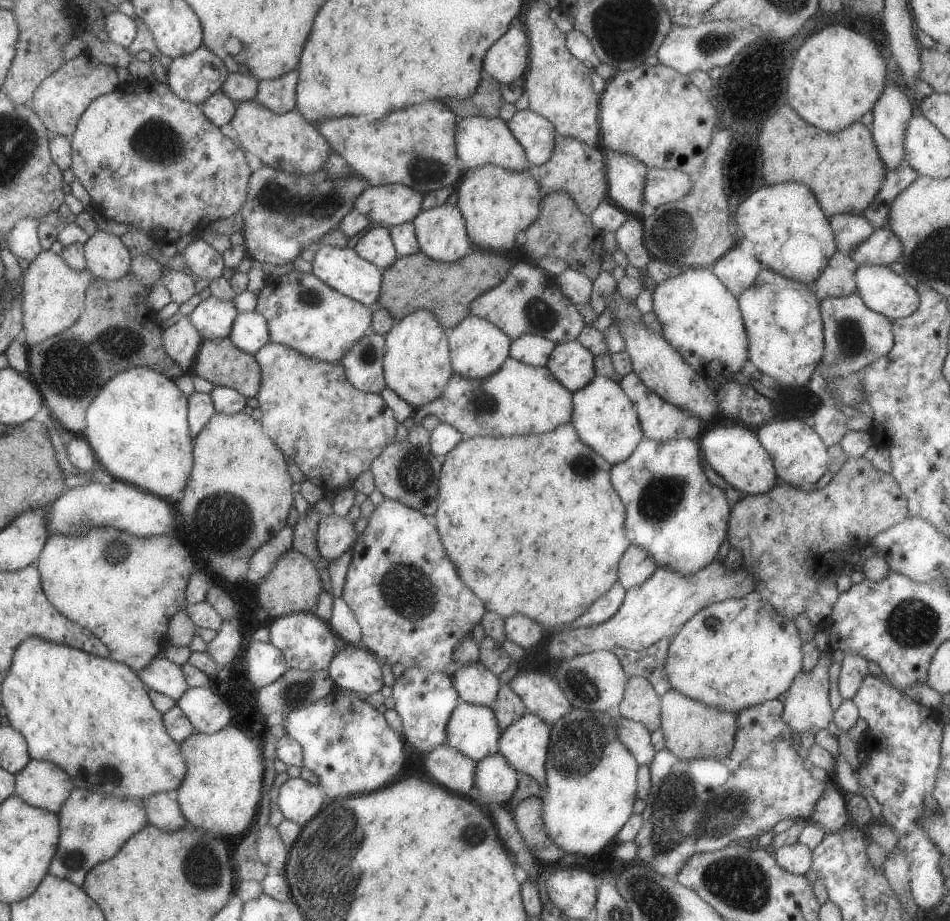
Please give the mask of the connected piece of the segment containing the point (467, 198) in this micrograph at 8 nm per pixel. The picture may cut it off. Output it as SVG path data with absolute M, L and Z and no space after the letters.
M484 165L466 173L456 192L457 207L466 221L468 236L476 248L494 253L510 252L517 245L516 234L525 232L541 213L543 195L539 182L528 169L518 172Z

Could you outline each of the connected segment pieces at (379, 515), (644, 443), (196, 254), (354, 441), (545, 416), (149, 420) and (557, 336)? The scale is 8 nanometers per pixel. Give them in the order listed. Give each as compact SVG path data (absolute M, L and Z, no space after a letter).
M385 498L368 522L353 546L341 596L360 623L360 646L372 651L382 664L392 666L400 662L406 669L416 665L431 673L448 671L453 662L454 649L472 634L475 626L481 624L487 611L484 603L462 582L455 564L447 557L431 518L401 502Z
M643 437L630 458L611 468L613 487L626 507L625 527L631 544L646 549L659 567L685 577L715 560L731 517L725 490L706 477L700 452L695 439L660 442Z
M202 240L189 244L182 256L190 270L196 276L206 280L213 281L222 277L222 272L226 268L223 256L210 244Z
M266 343L254 355L261 368L261 387L257 394L262 411L263 430L285 454L299 465L311 482L327 493L338 494L352 487L354 481L371 468L372 461L395 439L400 424L381 393L363 393L346 376L344 365L313 359L289 346Z
M509 356L498 372L485 379L467 379L453 372L444 392L436 400L415 410L412 417L415 422L421 424L427 414L437 416L442 423L450 423L464 438L537 435L572 422L573 392L569 391L547 366L527 365Z
M132 367L115 374L96 393L86 410L84 433L99 467L118 479L162 498L175 490L184 490L194 466L193 436L187 419L189 397L174 380L150 367Z
M516 262L507 277L470 303L471 314L503 330L512 340L522 335L538 335L555 343L576 341L585 327L579 308L560 288L556 277L546 276L542 268L530 262Z

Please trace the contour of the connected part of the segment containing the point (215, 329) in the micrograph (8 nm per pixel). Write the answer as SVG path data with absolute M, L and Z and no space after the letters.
M212 295L194 308L189 319L203 340L214 340L229 336L238 313L233 300L221 301Z

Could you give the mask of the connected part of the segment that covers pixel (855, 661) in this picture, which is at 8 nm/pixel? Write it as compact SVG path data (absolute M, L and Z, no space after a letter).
M845 652L838 679L838 690L844 699L853 699L864 677L869 674L868 661L856 653Z

